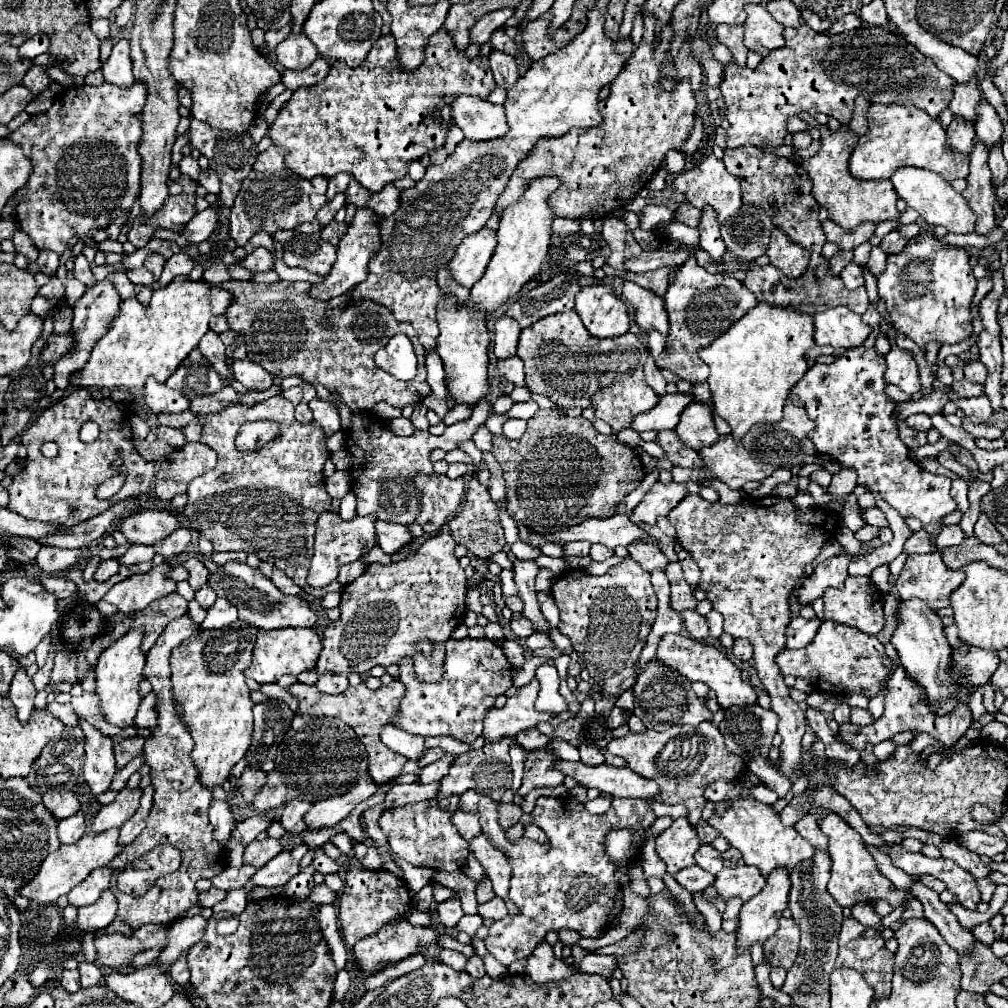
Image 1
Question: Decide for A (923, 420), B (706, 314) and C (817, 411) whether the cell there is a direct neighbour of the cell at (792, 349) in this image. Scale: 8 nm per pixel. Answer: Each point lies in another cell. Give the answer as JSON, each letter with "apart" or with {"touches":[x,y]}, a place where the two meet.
{"A":"apart","B":{"touches":[718,337]},"C":{"touches":[800,379]}}

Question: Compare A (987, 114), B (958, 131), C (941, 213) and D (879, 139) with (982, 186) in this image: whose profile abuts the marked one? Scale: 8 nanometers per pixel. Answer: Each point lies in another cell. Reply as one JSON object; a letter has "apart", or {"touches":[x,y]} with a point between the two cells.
{"A":{"touches":[984,142]},"B":{"touches":[973,147]},"C":{"touches":[971,209]},"D":{"touches":[968,166]}}

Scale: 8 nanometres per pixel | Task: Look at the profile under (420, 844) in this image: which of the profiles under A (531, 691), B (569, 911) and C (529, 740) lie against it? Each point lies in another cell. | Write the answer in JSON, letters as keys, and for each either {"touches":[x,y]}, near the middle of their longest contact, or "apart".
{"A":"apart","B":{"touches":[458,803]},"C":"apart"}

